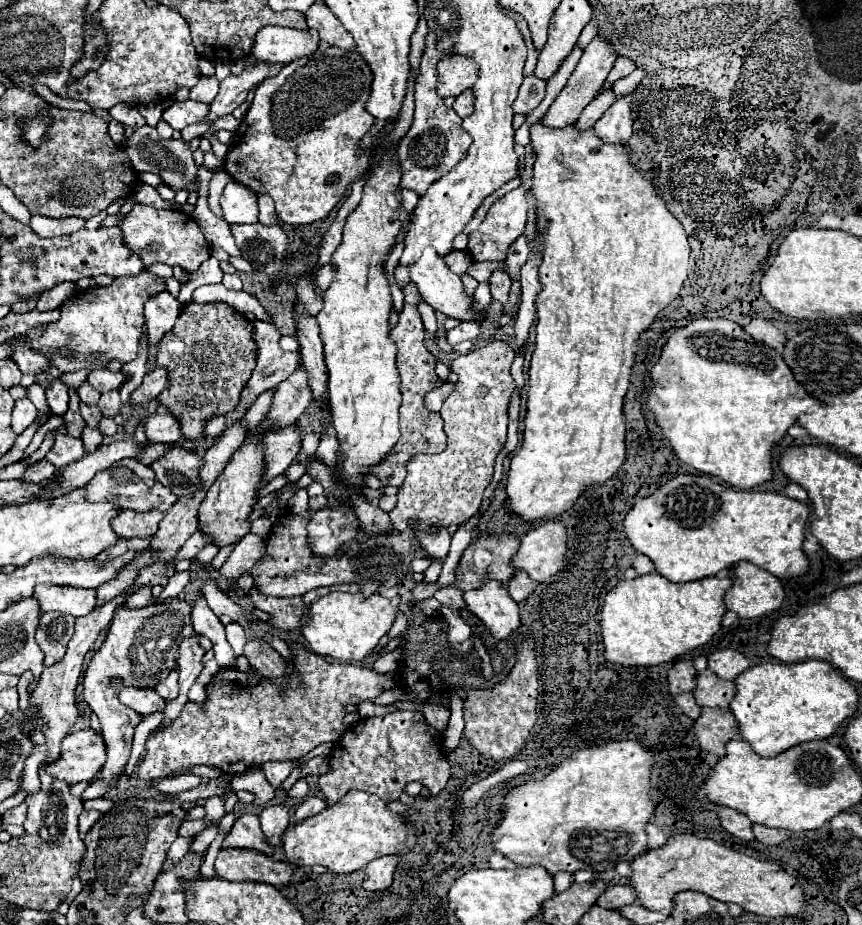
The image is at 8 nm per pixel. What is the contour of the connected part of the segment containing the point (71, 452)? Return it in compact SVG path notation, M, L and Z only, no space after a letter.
M56 429L50 431L54 435L54 445L52 449L48 451L46 455L46 461L50 461L54 467L64 467L68 463L74 463L78 461L82 455L84 455L84 449L82 449L82 441L80 439L72 439L64 433L58 433Z

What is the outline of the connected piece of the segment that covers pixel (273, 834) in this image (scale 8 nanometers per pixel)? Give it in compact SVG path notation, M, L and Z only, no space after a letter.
M270 805L270 807L264 807L258 817L262 823L262 831L266 835L266 843L272 847L280 845L280 835L290 825L288 809L282 805Z

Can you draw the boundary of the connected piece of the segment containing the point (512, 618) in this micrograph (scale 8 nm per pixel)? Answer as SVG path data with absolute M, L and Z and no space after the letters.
M486 581L478 589L464 591L464 601L498 641L510 639L520 627L518 605L508 597L500 581Z

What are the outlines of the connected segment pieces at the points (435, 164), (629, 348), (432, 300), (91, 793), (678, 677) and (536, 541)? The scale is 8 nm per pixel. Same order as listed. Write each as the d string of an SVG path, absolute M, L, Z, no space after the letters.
M430 31L426 37L426 51L420 63L420 73L416 77L416 109L414 109L414 121L408 129L408 133L402 137L396 149L396 161L400 161L400 173L402 189L410 189L416 195L424 195L428 187L444 177L458 161L462 161L468 153L468 147L472 143L472 137L464 131L462 119L456 115L454 109L448 109L444 105L444 99L438 97L436 93L436 63L448 53L448 51L438 51L434 47L436 35Z
M536 121L530 125L530 143L536 153L534 161L534 177L532 177L532 193L536 199L536 239L540 239L542 247L542 263L540 263L540 283L544 285L538 299L536 299L536 309L538 309L538 323L536 323L536 347L532 353L530 361L530 371L528 371L528 413L524 419L524 431L522 431L522 447L518 453L514 453L510 461L510 471L508 471L508 509L522 517L524 521L534 521L534 519L552 519L564 511L568 511L578 495L592 483L604 483L608 481L624 463L626 447L624 447L624 415L622 415L622 401L628 391L630 383L630 367L634 363L634 355L638 349L638 335L650 327L654 317L668 307L684 279L688 277L688 255L690 255L690 245L684 233L682 223L668 211L666 203L654 189L654 185L636 169L636 165L630 161L632 149L626 143L606 143L602 141L594 129L578 129L576 125L566 125L566 127L548 127L542 125L542 121Z
M424 249L422 257L408 265L408 273L410 273L410 281L416 283L422 299L432 305L436 311L444 313L446 317L456 317L460 321L468 321L468 319L482 319L480 313L472 311L472 297L464 295L464 285L460 281L460 277L456 273L452 273L448 269L448 265L444 263L444 259L434 251L434 249Z
M94 779L90 785L88 785L88 789L82 793L82 799L96 799L96 797L104 797L110 789L112 789L112 783L114 781L104 781L104 779Z
M676 661L670 669L668 669L668 691L672 695L684 693L684 691L692 691L694 689L694 667L692 661Z
M544 521L526 531L520 549L512 557L512 567L526 571L534 581L546 581L564 567L566 529L560 521Z

